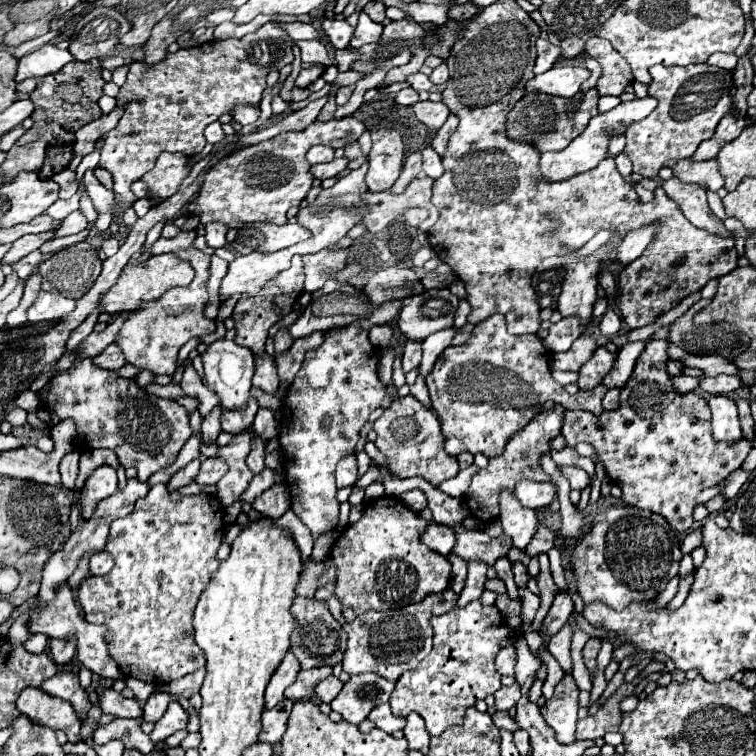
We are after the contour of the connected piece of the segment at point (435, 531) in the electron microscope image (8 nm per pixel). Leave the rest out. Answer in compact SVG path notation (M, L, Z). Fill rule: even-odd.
M431 522L425 530L425 534L421 536L421 540L435 552L443 554L443 556L449 556L457 538L455 538L455 530L453 528L445 528L443 524L435 524Z

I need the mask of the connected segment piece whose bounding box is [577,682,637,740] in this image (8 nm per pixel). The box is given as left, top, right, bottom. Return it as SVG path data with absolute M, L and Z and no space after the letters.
M623 682L613 696L609 696L605 700L605 704L593 714L593 716L585 716L577 722L577 740L595 740L595 738L603 738L605 732L617 732L619 724L621 724L621 700L627 696L635 694L635 684L633 682Z

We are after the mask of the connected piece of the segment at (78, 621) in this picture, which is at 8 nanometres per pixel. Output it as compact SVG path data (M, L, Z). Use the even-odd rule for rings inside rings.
M63 584L59 590L57 590L57 598L53 602L49 602L41 612L37 612L31 622L29 622L29 628L31 632L39 632L39 634L45 634L49 638L61 638L61 640L71 640L75 638L77 640L77 660L87 666L91 672L99 674L99 676L109 676L109 678L117 678L117 664L115 660L109 656L109 644L105 640L105 632L107 628L101 626L101 624L89 624L85 618L79 616L79 610L77 610L77 604L73 600L73 592L67 584Z

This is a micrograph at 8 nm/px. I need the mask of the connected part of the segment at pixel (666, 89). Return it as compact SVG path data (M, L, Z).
M655 64L651 68L649 96L657 98L657 108L639 122L629 124L625 136L625 154L633 162L633 172L643 178L655 178L661 168L673 168L679 160L691 158L703 140L709 140L723 116L739 116L733 108L733 74L709 64L689 64L689 66L663 66Z

